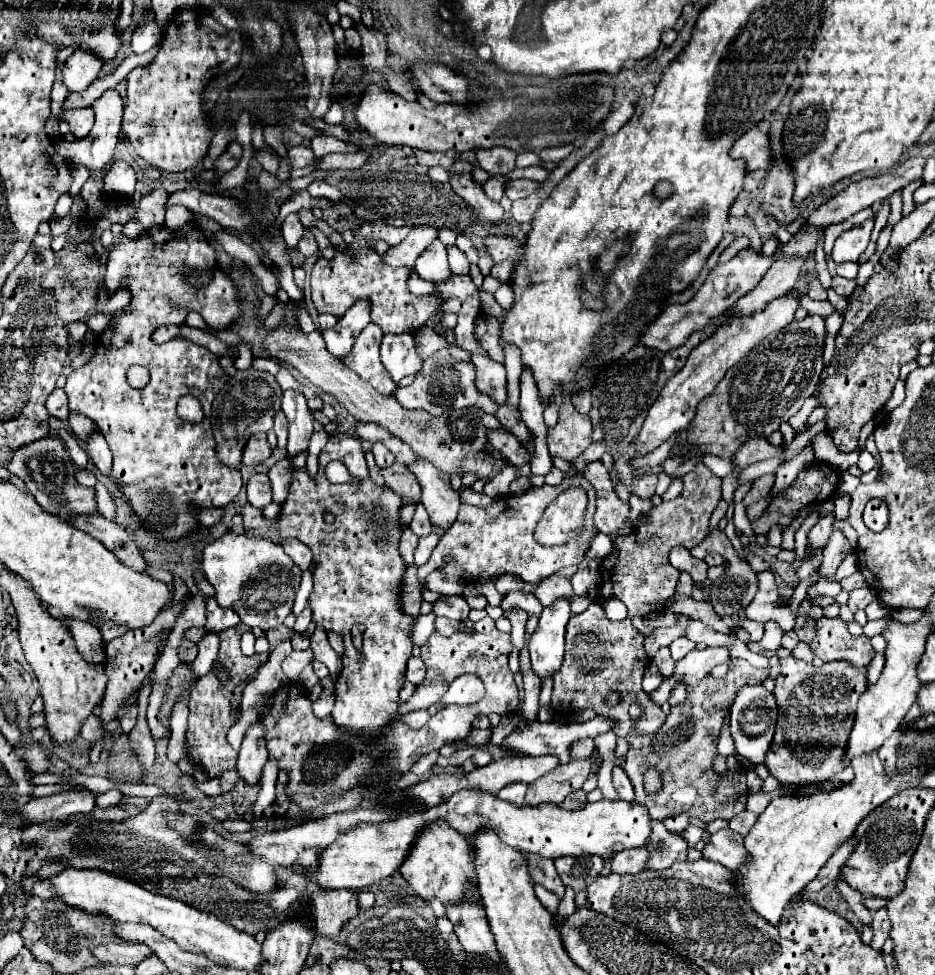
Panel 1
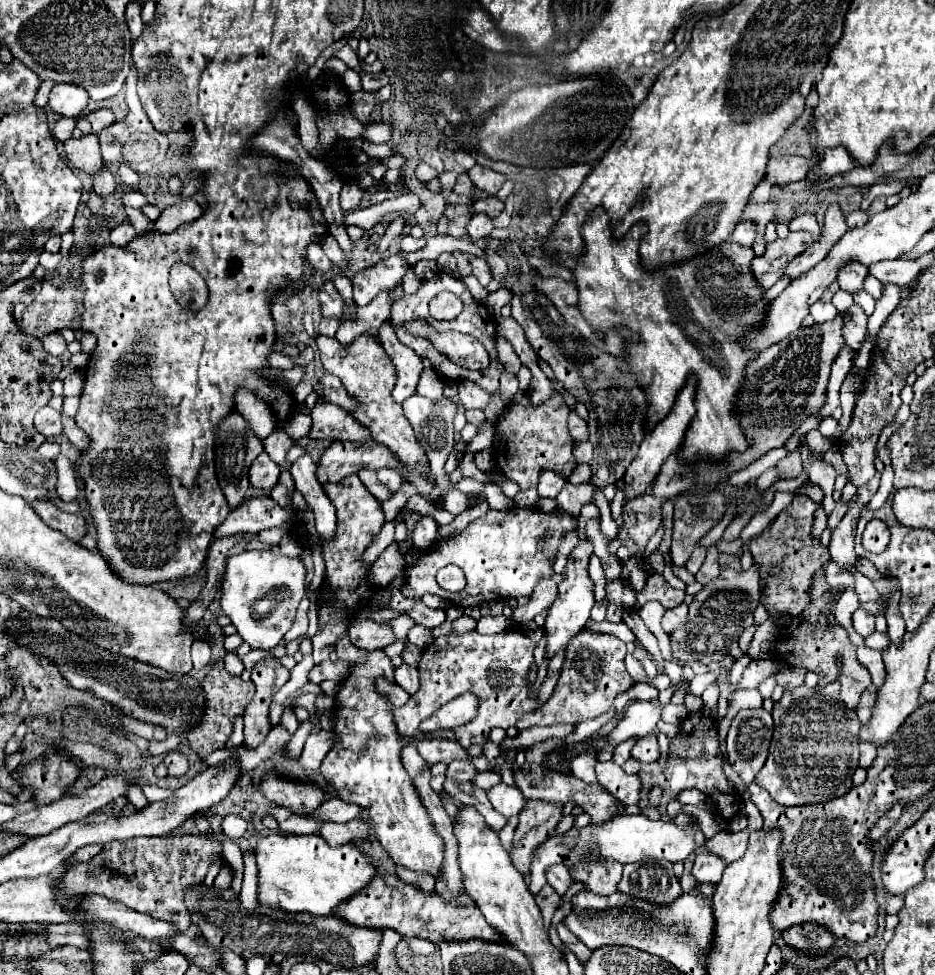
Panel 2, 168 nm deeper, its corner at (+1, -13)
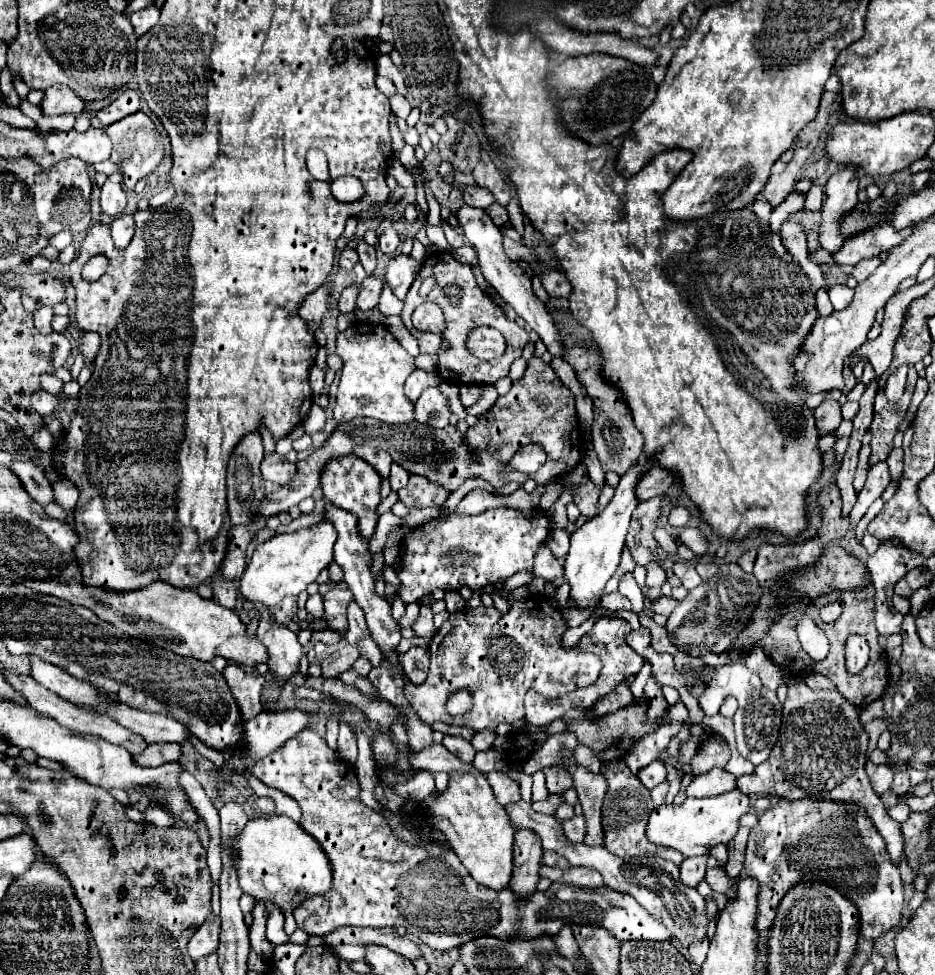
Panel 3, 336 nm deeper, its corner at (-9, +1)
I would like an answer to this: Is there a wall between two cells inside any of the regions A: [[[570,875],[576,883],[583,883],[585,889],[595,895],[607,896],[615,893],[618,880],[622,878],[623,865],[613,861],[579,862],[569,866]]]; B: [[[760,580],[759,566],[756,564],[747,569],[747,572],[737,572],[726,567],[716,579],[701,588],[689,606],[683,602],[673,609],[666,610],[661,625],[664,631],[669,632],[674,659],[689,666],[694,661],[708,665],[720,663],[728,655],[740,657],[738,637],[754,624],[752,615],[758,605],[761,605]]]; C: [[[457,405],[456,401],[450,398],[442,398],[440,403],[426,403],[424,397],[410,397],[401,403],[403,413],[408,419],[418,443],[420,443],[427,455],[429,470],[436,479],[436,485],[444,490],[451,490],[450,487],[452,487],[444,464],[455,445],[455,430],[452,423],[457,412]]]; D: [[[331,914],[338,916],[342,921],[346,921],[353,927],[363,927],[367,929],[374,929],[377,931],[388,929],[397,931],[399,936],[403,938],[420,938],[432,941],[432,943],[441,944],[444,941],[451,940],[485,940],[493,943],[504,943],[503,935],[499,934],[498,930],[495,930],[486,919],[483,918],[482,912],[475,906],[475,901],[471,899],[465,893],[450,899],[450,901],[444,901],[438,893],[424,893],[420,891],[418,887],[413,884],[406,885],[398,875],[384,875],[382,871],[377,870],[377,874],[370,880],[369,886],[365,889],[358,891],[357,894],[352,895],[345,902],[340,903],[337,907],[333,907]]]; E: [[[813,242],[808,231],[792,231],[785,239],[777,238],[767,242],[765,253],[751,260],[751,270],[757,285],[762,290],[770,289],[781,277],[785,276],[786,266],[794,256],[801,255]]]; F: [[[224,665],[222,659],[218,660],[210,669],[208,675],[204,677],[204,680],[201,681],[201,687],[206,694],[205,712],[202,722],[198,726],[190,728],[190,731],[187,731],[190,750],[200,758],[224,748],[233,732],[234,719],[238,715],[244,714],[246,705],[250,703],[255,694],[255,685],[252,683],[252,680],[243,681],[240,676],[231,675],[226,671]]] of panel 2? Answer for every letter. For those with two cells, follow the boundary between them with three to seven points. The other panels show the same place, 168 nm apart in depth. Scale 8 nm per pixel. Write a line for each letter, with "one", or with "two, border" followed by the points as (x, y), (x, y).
A: one
B: two, border (689, 606), (685, 623), (669, 632)
C: one
D: one
E: one
F: one

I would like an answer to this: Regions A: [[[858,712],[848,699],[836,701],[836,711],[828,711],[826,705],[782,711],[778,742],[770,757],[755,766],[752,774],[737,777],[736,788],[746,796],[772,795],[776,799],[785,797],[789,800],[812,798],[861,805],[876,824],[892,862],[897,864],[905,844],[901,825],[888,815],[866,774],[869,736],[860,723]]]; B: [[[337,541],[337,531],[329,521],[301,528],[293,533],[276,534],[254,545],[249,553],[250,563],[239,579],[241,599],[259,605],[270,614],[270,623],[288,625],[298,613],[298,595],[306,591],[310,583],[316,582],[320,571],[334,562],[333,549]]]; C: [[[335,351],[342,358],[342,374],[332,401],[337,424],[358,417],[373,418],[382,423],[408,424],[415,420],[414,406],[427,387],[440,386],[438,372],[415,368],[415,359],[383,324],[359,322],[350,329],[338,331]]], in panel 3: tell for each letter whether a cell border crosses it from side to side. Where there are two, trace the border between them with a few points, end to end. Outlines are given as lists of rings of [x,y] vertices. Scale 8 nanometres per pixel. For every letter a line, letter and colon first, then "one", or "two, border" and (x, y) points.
A: one
B: one
C: two, border (415, 368), (404, 382), (404, 393), (414, 402)

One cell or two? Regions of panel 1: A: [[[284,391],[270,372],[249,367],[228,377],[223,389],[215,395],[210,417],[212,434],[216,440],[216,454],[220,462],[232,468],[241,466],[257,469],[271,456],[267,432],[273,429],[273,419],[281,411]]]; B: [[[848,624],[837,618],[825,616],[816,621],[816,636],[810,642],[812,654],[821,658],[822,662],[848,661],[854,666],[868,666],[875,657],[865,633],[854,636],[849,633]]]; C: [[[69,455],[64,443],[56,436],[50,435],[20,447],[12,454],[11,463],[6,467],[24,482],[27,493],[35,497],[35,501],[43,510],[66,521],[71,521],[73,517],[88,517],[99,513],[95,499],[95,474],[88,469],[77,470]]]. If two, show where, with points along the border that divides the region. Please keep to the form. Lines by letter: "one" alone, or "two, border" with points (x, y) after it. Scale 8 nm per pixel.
A: two, border (265, 433), (259, 431), (252, 434), (246, 440), (241, 451), (242, 465)
B: one
C: two, border (77, 470), (74, 474), (75, 479), (80, 484), (93, 487)

